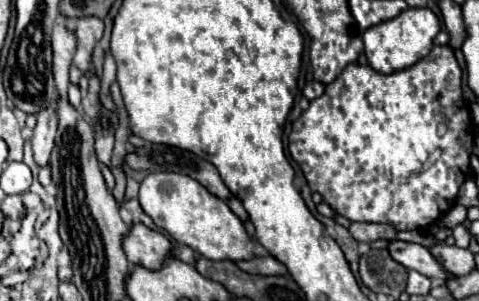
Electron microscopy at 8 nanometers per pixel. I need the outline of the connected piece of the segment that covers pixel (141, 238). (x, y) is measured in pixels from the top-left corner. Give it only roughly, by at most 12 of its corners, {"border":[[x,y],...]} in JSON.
{"border":[[141,223],[123,249],[133,267],[161,269],[173,257],[171,241]]}

